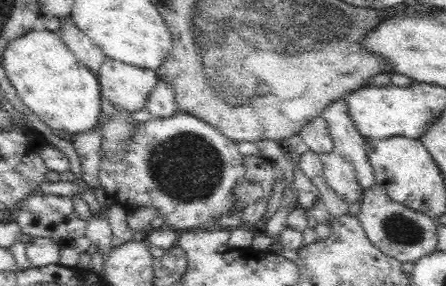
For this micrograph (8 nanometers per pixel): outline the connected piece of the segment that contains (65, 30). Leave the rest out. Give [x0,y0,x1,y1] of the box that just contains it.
[59,16,108,78]

